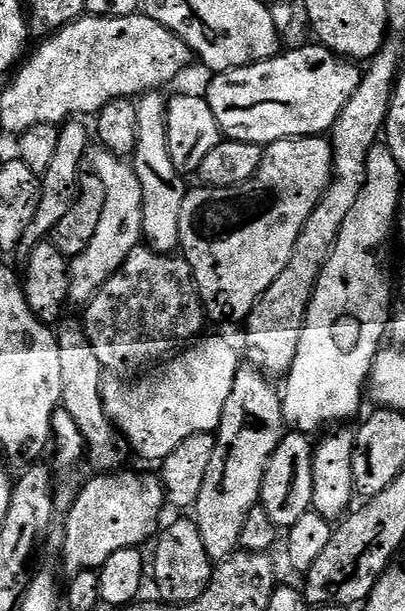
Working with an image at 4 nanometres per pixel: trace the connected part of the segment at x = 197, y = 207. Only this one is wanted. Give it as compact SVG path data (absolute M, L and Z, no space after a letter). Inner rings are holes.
M307 135L300 139L280 139L265 147L265 156L256 175L238 187L190 186L185 192L183 213L179 215L180 254L191 265L205 306L206 316L217 323L244 324L251 309L271 289L271 281L287 269L295 241L307 217L319 205L333 179L333 145L328 138Z

